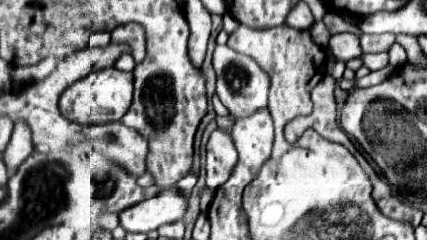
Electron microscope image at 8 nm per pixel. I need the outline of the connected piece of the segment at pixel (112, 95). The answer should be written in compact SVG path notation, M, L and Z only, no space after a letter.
M114 67L94 71L88 77L72 83L60 97L60 111L66 119L80 125L120 121L132 103L132 73L118 71Z

